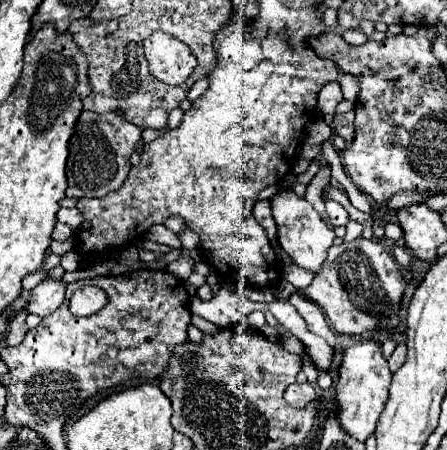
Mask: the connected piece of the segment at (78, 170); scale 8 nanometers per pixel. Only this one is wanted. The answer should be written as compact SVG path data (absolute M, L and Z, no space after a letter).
M81 110L77 118L75 132L69 140L69 158L67 158L67 196L69 198L95 198L105 196L111 190L117 190L129 170L129 156L133 154L135 142L141 138L141 128L129 124L121 112L103 112Z

